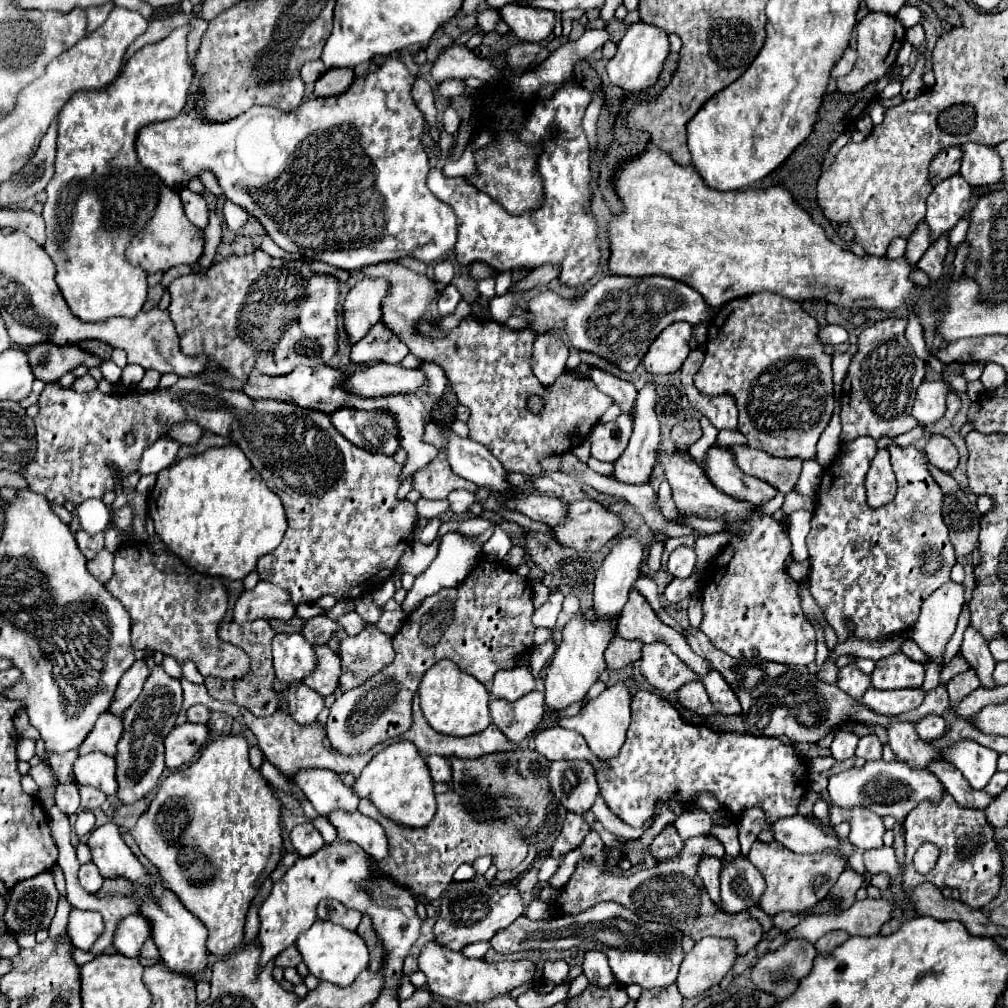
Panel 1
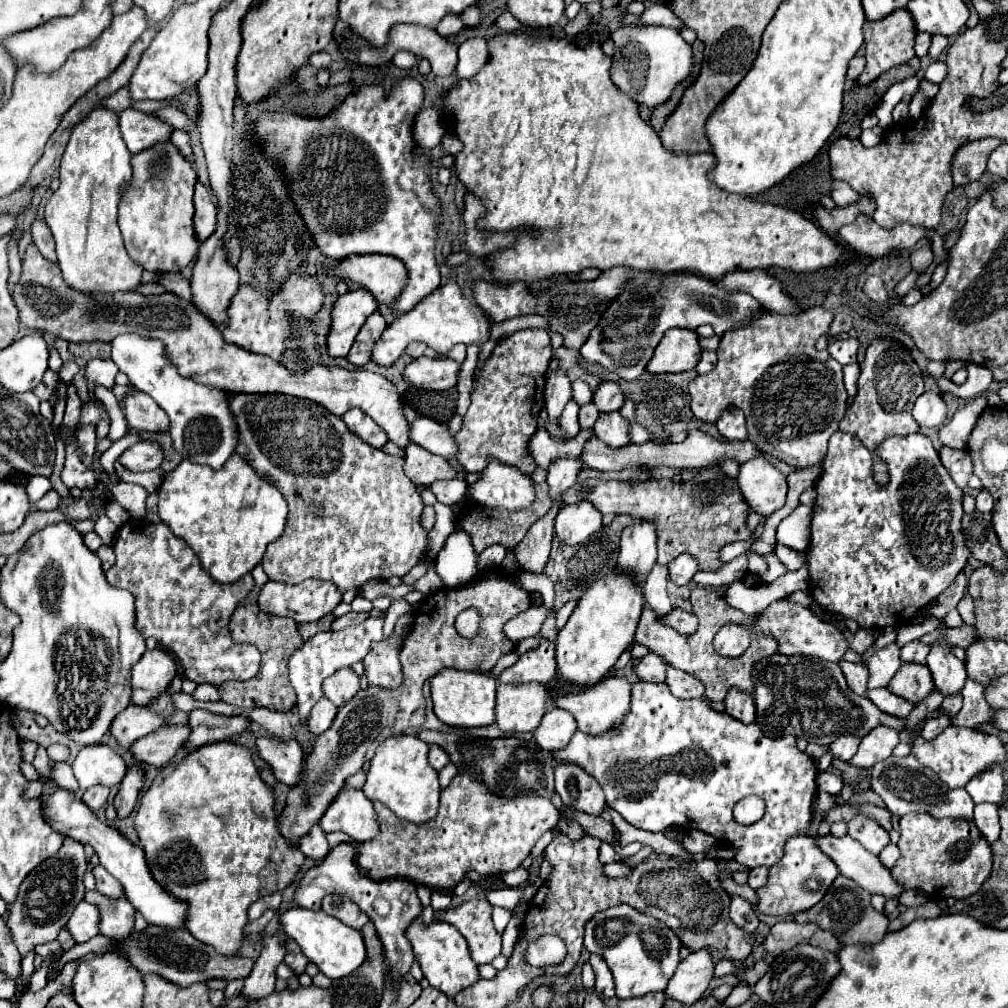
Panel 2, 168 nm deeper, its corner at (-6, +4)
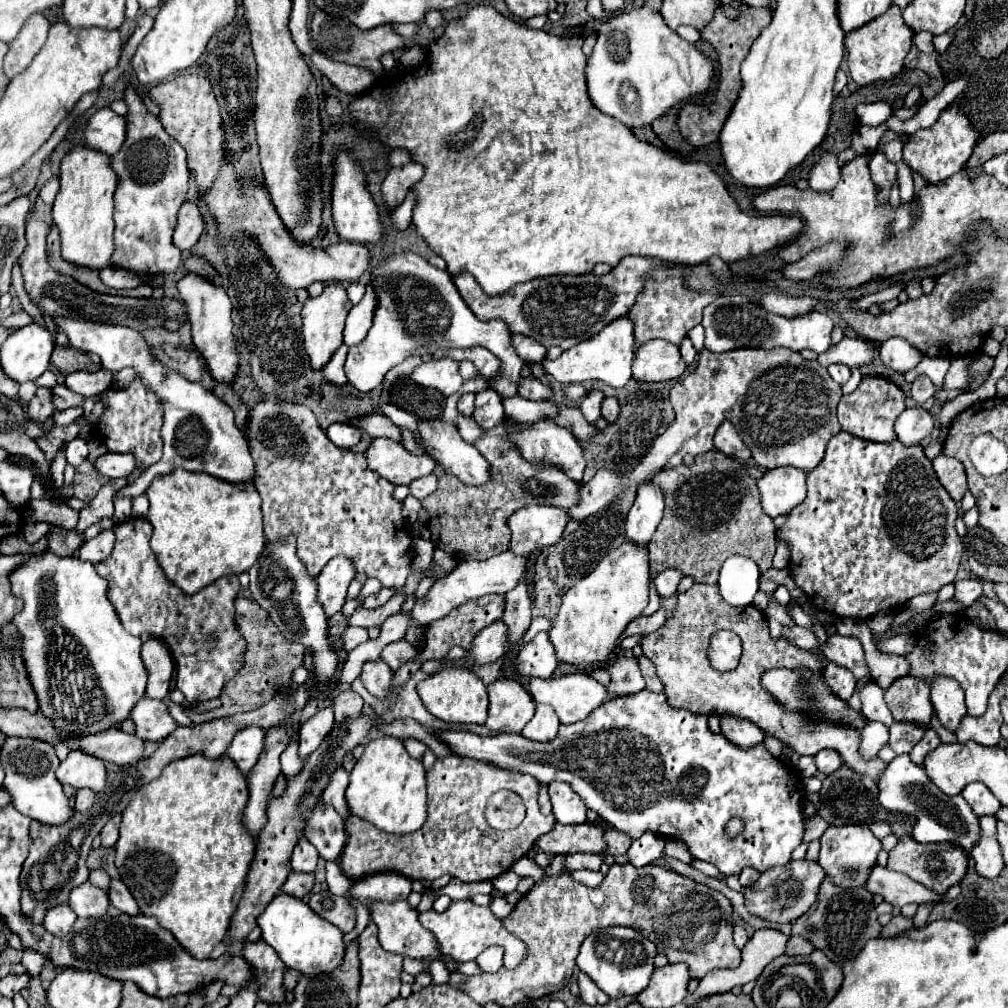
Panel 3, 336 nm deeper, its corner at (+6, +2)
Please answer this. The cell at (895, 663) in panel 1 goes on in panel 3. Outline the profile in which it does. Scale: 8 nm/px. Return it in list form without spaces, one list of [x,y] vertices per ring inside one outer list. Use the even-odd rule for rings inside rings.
[[[897,678],[889,690],[885,690],[885,702],[895,720],[929,724],[933,706],[929,700],[929,684],[923,678]]]

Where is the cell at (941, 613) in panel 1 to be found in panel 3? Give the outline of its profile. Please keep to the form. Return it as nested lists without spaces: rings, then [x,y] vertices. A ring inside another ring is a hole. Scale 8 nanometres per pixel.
[[[949,676],[931,678],[929,686],[931,686],[931,702],[935,714],[939,716],[945,728],[955,730],[959,720],[965,716],[965,698],[961,686],[957,686],[955,678]]]

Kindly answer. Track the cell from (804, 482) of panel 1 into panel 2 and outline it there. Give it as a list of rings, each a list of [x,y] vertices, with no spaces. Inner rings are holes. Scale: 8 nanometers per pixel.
[[[799,504],[799,508],[793,510],[791,516],[787,516],[779,528],[777,528],[777,542],[797,550],[797,552],[805,552],[809,546],[809,532],[811,526],[811,508]]]

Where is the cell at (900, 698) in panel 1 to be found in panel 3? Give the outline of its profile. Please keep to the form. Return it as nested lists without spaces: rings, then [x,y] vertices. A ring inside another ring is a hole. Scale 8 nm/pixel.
[[[869,682],[861,690],[861,712],[865,714],[867,720],[875,720],[875,722],[881,722],[885,726],[893,724],[893,716],[883,700],[883,690],[875,682]]]

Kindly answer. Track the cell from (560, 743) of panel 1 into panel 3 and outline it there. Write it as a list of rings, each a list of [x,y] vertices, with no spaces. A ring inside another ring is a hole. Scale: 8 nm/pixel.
[[[537,704],[535,716],[523,728],[521,734],[535,742],[551,742],[557,736],[557,730],[559,730],[559,718],[555,710],[547,704]]]

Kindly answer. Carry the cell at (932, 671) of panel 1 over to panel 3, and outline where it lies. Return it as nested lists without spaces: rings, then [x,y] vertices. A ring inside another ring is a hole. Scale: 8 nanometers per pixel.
[[[893,722],[889,728],[889,746],[893,748],[895,754],[905,754],[919,742],[919,738],[923,738],[923,734],[925,726]]]

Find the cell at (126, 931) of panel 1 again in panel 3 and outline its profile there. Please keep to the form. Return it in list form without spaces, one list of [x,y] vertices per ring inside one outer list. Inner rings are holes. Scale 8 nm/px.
[[[85,882],[77,890],[71,892],[69,896],[69,906],[79,918],[95,918],[95,916],[105,916],[109,908],[109,898],[107,892]]]

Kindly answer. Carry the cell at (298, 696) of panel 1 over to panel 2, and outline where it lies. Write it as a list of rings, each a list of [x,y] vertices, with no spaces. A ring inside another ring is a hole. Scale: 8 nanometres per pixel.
[[[323,696],[323,698],[313,706],[313,712],[311,712],[309,720],[307,720],[309,732],[311,732],[313,736],[323,734],[323,732],[333,724],[335,716],[337,716],[337,706],[335,706],[329,698]]]

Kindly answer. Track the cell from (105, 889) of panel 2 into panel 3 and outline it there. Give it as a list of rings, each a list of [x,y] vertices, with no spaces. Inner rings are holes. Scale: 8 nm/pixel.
[[[111,880],[111,882],[109,882],[109,890],[107,890],[107,894],[109,894],[111,904],[113,904],[115,908],[119,908],[121,912],[131,914],[131,916],[139,912],[135,898],[129,894],[127,886],[125,886],[121,880]]]

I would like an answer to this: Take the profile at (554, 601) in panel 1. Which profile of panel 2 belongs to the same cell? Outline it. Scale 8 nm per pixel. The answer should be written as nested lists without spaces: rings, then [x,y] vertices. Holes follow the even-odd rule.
[[[531,606],[529,610],[517,614],[515,618],[511,618],[505,626],[503,632],[511,642],[521,642],[529,636],[537,636],[541,630],[541,624],[547,618],[547,608],[545,606]]]

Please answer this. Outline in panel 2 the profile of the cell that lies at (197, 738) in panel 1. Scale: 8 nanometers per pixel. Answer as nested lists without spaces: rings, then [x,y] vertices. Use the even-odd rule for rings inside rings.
[[[167,724],[165,728],[161,728],[161,732],[153,732],[149,736],[135,740],[129,752],[135,760],[141,760],[143,764],[163,766],[177,754],[177,750],[183,748],[187,738],[189,738],[189,726]]]

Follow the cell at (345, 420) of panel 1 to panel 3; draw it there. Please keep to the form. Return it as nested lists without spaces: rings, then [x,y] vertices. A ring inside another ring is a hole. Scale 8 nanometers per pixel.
[[[333,422],[327,428],[327,436],[339,448],[351,448],[351,446],[359,444],[359,440],[361,440],[361,428],[353,426],[353,424],[347,424],[347,422]]]

